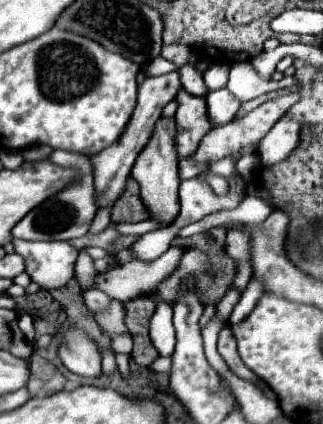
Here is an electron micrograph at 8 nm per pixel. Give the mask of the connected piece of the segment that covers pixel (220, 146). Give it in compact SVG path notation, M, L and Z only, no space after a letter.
M300 88L300 90L294 92L294 94L280 96L280 98L276 98L276 100L264 102L262 106L258 106L256 110L252 110L250 114L246 114L246 116L242 116L242 118L238 118L238 120L232 120L232 122L228 122L228 124L224 124L224 126L218 126L218 128L214 128L212 132L208 132L208 134L202 138L202 142L200 142L200 146L198 146L198 150L196 150L194 154L190 154L190 156L178 160L180 180L188 180L188 178L200 174L200 170L206 170L212 162L222 160L224 156L228 156L228 154L232 154L232 152L238 152L238 150L244 148L244 146L258 144L258 142L264 138L264 134L274 126L274 122L276 122L294 102L298 102L304 94L306 94L306 92Z

